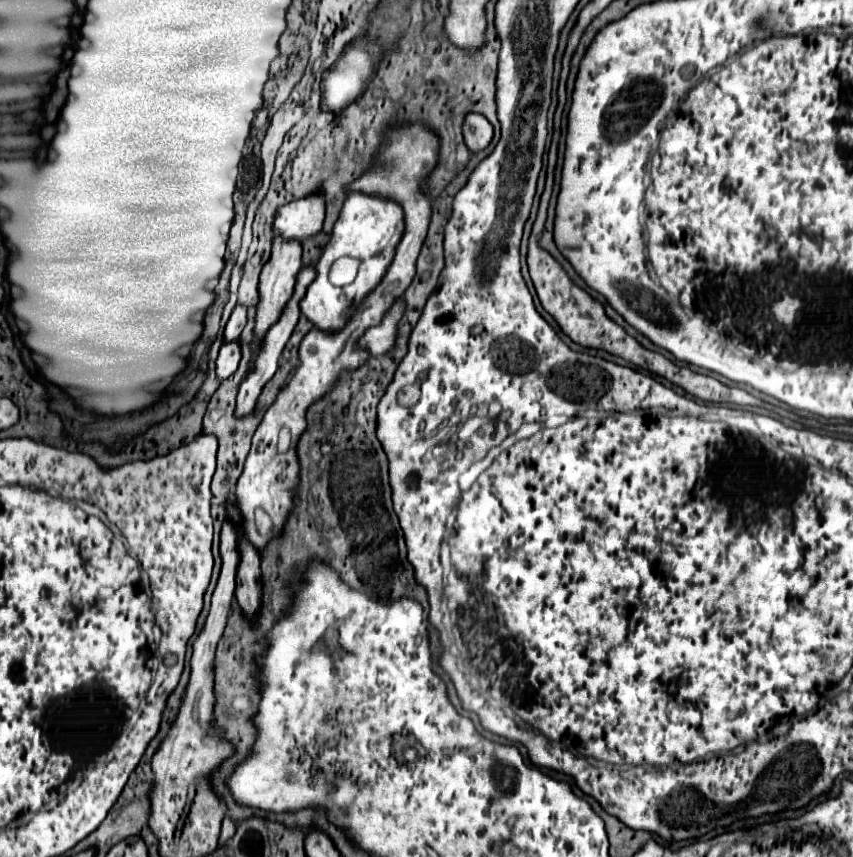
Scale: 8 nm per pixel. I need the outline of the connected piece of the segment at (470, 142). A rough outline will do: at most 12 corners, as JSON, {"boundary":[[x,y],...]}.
{"boundary":[[468,114],[464,140],[480,152],[494,138],[492,124],[482,114]]}

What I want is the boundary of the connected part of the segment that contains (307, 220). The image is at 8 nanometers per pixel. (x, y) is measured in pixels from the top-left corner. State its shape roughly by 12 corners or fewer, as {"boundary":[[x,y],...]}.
{"boundary":[[324,196],[278,208],[274,236],[304,240],[322,232]]}

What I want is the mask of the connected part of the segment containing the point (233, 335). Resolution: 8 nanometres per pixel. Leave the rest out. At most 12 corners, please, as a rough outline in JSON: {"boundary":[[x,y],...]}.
{"boundary":[[236,306],[226,328],[224,344],[238,340],[246,310]]}

